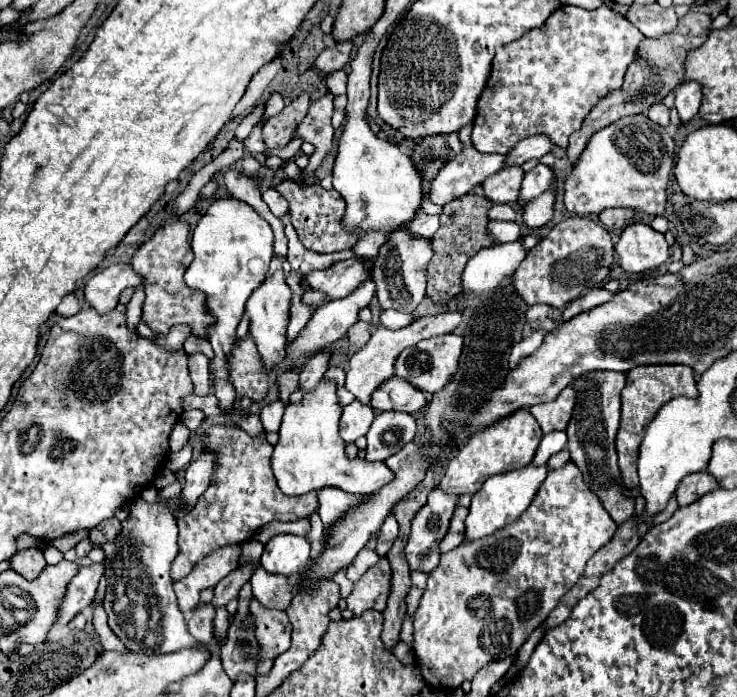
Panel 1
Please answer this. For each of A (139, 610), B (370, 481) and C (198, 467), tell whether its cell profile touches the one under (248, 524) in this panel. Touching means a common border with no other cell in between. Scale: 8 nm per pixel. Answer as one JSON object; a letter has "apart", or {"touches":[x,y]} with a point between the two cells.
{"A":{"touches":[177,546]},"B":{"touches":[274,476]},"C":{"touches":[207,485]}}

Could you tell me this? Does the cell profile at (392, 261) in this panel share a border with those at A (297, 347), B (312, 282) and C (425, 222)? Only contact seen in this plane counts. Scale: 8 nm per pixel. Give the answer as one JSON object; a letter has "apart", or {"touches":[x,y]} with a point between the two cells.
{"A":{"touches":[374,283]},"B":{"touches":[370,268]},"C":{"touches":[416,237]}}

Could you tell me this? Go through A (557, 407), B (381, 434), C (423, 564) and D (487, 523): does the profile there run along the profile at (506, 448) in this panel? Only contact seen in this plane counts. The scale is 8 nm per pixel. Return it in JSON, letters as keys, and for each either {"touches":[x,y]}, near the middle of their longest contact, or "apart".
{"A":{"touches":[536,421]},"B":"apart","C":{"touches":[446,492]},"D":{"touches":[498,474]}}

